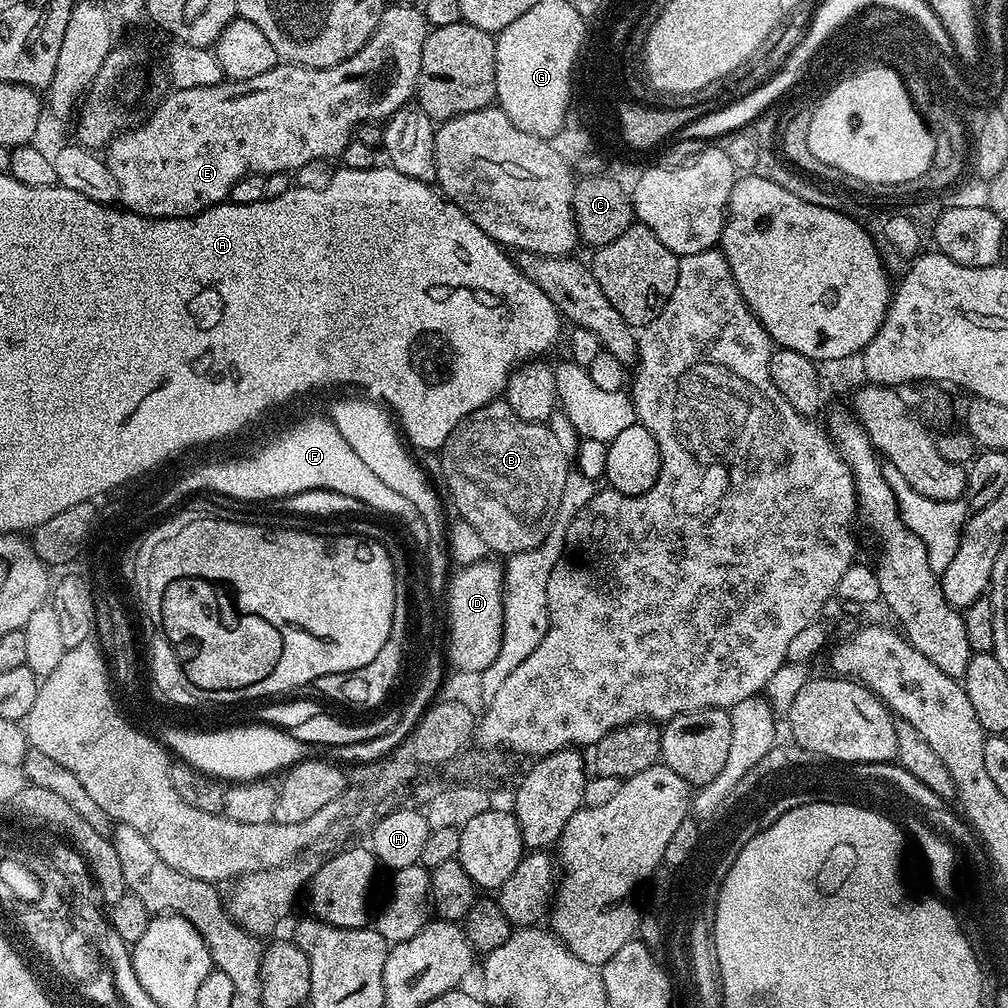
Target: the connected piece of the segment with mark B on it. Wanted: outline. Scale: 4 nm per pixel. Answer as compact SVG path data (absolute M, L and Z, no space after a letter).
M497 398L483 404L450 430L444 447L439 449L440 472L448 487L448 496L456 507L455 515L470 522L473 533L483 542L485 549L503 554L515 554L535 548L538 543L536 531L540 519L549 511L558 489L564 483L566 458L558 446L558 438L549 430L547 423L535 424L514 414L503 399Z

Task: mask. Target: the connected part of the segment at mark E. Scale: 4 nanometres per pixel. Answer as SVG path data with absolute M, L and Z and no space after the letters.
M396 4L385 7L380 14L380 25L376 27L372 37L350 58L338 62L329 68L307 68L301 64L277 62L273 68L266 70L266 74L258 74L249 80L228 80L214 86L198 86L197 88L178 88L169 91L169 96L153 110L148 121L138 130L132 128L128 136L116 134L106 145L108 158L106 165L108 173L114 178L118 189L118 200L127 211L136 212L140 216L199 216L200 213L216 204L225 203L231 197L234 182L247 176L259 176L268 172L292 172L295 168L304 168L315 160L324 160L327 156L339 157L340 152L349 140L353 139L357 128L369 122L384 122L409 101L413 99L416 90L416 79L420 73L422 62L422 46L428 37L430 25L426 22L423 11L419 7L411 8L408 4Z

